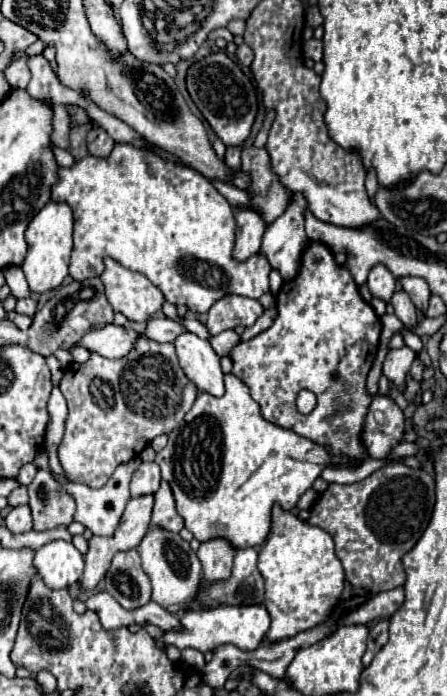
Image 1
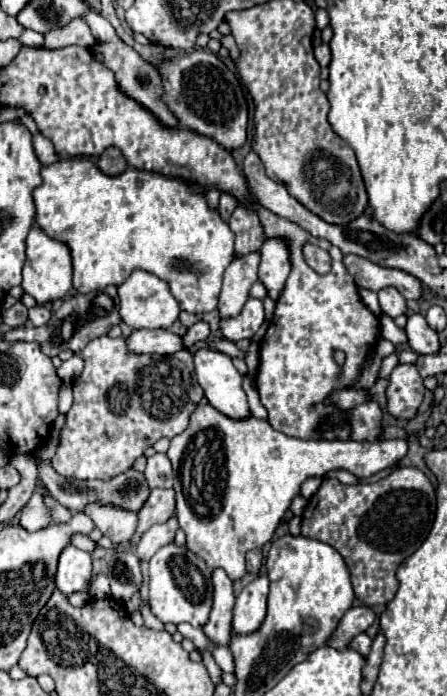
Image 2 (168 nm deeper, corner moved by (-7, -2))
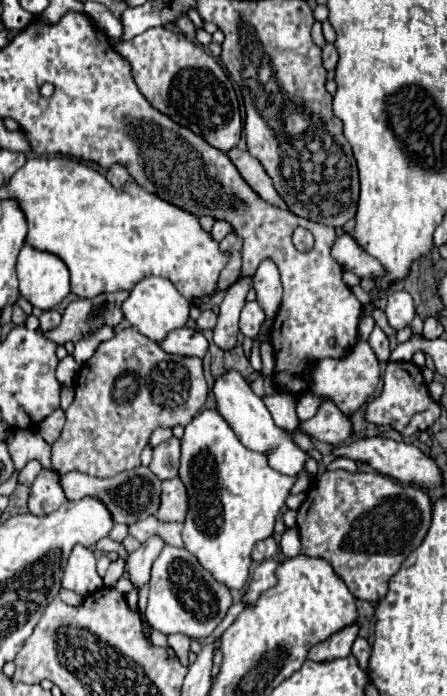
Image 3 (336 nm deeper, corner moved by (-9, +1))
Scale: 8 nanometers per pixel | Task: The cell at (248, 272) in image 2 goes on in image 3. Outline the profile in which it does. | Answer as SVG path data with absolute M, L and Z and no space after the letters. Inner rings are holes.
M241 277L235 285L227 289L227 295L221 303L219 321L213 329L213 343L223 351L231 351L237 347L239 313L245 305L245 295L249 289L251 289L251 277Z

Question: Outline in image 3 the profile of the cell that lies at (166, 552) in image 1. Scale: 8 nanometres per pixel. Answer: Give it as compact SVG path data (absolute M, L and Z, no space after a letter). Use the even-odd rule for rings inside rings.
M165 545L153 563L149 585L149 605L145 615L151 629L161 631L163 635L181 633L189 639L209 637L233 603L229 589L215 581L213 575L199 565L195 555L191 555L187 549L177 549L171 545Z

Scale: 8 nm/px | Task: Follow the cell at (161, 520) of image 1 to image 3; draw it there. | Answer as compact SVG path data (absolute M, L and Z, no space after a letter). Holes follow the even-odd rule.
M149 537L137 551L133 551L127 559L127 571L129 571L129 581L135 587L141 587L149 581L149 571L155 561L155 557L161 553L165 547L165 541L161 537Z

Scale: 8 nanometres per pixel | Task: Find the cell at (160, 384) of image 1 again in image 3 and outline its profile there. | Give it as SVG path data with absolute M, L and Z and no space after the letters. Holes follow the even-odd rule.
M135 327L121 329L113 339L103 341L95 355L81 367L75 385L75 399L69 405L67 423L61 437L53 443L51 467L55 471L69 473L79 471L91 477L113 477L121 471L129 471L141 465L139 455L147 445L153 429L157 427L185 427L205 405L209 387L203 377L203 363L199 357L181 357L165 353L159 343L141 335Z

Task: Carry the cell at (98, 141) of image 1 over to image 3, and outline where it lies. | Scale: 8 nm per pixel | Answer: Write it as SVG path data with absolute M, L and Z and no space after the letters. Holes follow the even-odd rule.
M113 165L113 167L105 173L105 177L107 177L107 181L111 181L111 185L113 185L115 189L121 189L127 181L131 181L131 175L129 175L127 169L121 167L121 165Z

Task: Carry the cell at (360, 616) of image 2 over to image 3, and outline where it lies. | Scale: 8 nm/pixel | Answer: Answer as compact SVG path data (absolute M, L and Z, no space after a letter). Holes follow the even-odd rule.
M357 625L345 627L339 633L335 633L333 637L329 637L325 643L311 647L307 659L333 661L333 659L339 659L339 657L347 657L351 653L351 645L353 645L355 637L357 637Z

